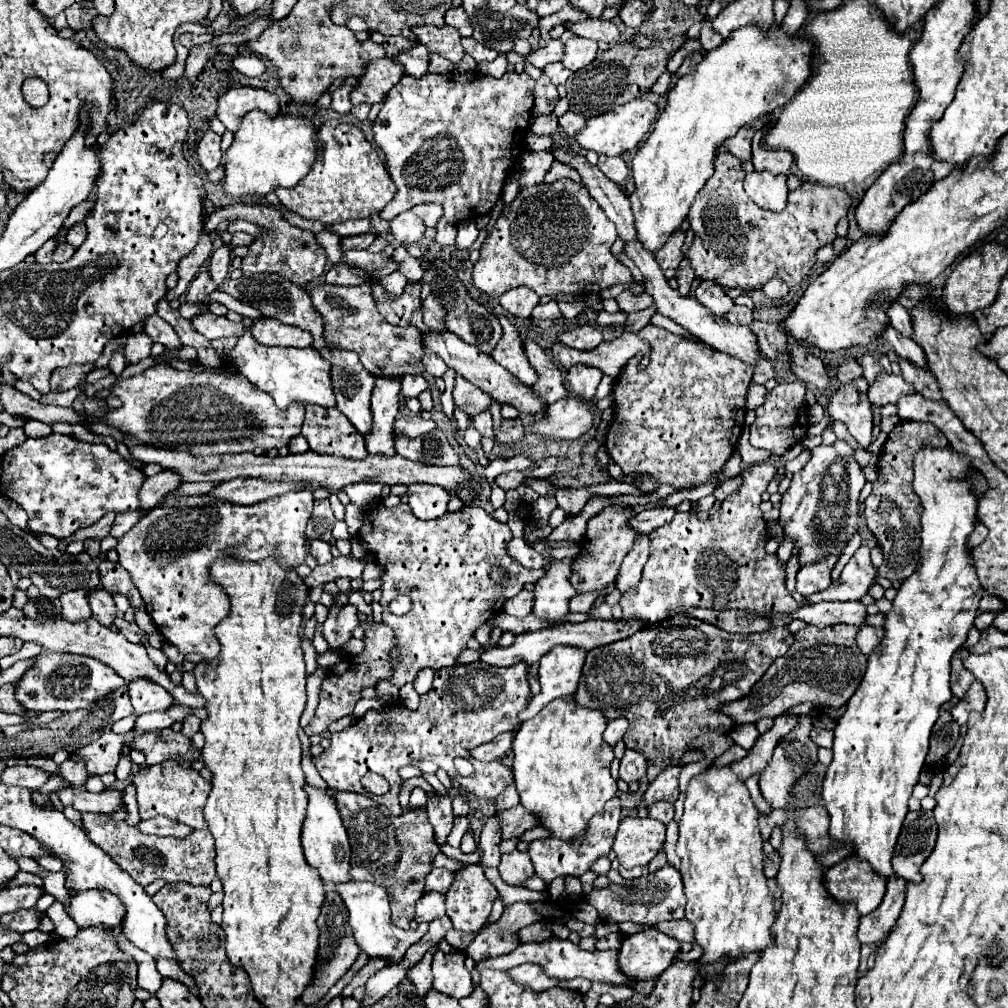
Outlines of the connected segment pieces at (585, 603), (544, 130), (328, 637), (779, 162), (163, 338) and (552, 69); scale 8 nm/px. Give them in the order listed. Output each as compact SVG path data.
M608 584L604 590L594 590L594 592L576 594L576 596L570 600L570 608L572 608L572 612L588 612L598 598L604 598L604 596L610 594L612 590L614 590L614 584Z
M546 114L546 116L536 116L530 120L530 130L536 134L552 134L558 128L558 118L556 114Z
M334 594L332 598L334 602L328 608L328 618L322 624L322 636L328 642L330 650L340 650L352 638L352 632L354 628L360 626L360 620L358 620L358 610L352 604L340 606L336 602L338 594Z
M752 146L752 162L756 172L772 172L772 174L788 174L792 164L792 154L784 150L768 150L762 146Z
M158 314L148 316L148 320L144 320L142 324L144 324L146 334L148 334L154 342L164 344L168 350L178 350L178 348L182 348L182 342L180 342L178 334L174 332L174 328L172 328L166 320L162 320Z
M556 62L556 64L548 64L548 66L544 66L544 74L552 80L552 84L564 84L566 82L566 78L570 76L570 70L568 68L564 68L560 62Z

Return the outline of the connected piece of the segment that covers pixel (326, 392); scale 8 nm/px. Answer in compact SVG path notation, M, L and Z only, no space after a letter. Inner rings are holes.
M243 318L243 325L246 330L236 342L236 346L230 350L228 360L234 362L234 366L260 390L268 392L278 408L288 408L292 402L302 402L302 404L318 404L324 408L336 406L334 398L334 388L332 388L332 378L330 378L330 364L316 352L316 348L270 348L254 342L250 334L252 321Z

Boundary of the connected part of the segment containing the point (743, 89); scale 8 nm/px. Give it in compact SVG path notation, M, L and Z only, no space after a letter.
M744 26L732 32L730 38L724 40L716 50L708 50L704 60L674 84L664 112L632 160L632 176L636 188L628 198L634 214L636 240L644 246L646 252L656 254L672 236L672 232L676 232L686 220L694 196L714 174L714 158L718 146L722 146L726 138L734 136L740 126L746 126L762 114L784 106L788 98L792 98L804 84L804 80L808 80L810 58L812 44L808 40L788 36L780 28L776 32L760 32L758 26Z

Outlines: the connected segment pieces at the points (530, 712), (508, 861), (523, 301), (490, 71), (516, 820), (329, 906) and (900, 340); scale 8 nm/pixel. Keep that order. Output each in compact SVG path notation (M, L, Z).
M556 646L540 660L540 694L530 700L528 708L520 712L520 720L534 718L546 704L556 698L576 692L586 652L572 646Z
M510 852L502 856L502 862L498 866L500 876L506 884L514 884L514 886L522 886L528 878L534 876L534 866L530 862L530 856L526 852Z
M520 286L520 288L512 288L510 292L506 292L504 296L500 296L500 306L510 312L512 316L520 316L520 318L528 318L532 308L538 304L538 294Z
M500 53L492 62L480 62L478 72L484 72L488 76L503 76L507 72L508 64L506 55Z
M522 806L510 808L510 810L502 810L496 814L496 818L500 820L500 834L502 840L510 840L510 838L518 838L520 834L524 834L526 830L534 828L538 824L538 820L524 810Z
M334 890L326 892L326 900L322 904L322 912L318 916L318 928L320 928L320 946L318 946L318 960L314 966L314 976L310 984L306 986L306 994L302 994L304 1004L316 1004L322 1002L328 990L348 972L352 962L356 960L360 948L352 936L352 928L348 924L348 910L342 902L342 896Z
M892 326L884 330L882 334L894 348L894 352L900 356L900 358L906 358L906 360L912 360L912 364L916 364L918 368L928 368L928 362L926 362L926 356L924 356L924 350L912 340L912 338L906 338L902 336L900 332L896 332Z

